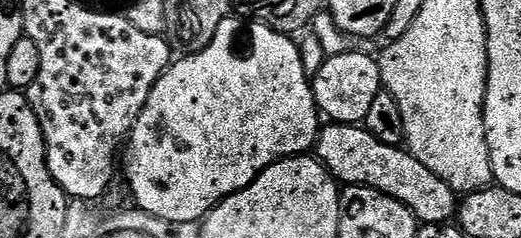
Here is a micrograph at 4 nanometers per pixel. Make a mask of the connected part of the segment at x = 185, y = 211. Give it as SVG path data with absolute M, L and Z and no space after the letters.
M232 16L226 18L225 21L219 25L217 28L217 32L215 33L215 39L211 41L209 45L206 46L203 50L196 50L194 52L188 53L186 56L188 58L183 58L176 61L174 64L167 67L167 70L161 76L161 80L157 80L157 84L153 88L153 92L149 96L149 100L145 104L145 108L141 112L141 116L137 120L137 124L131 130L131 137L125 146L125 162L127 158L127 182L131 185L131 194L135 197L134 205L138 207L138 209L143 210L147 214L151 214L153 217L160 217L161 220L167 221L193 221L199 222L200 220L206 219L207 215L211 213L212 210L215 209L219 203L223 202L227 199L230 194L236 194L238 190L243 190L247 187L249 183L251 183L262 170L265 168L269 168L274 162L279 161L280 158L297 158L303 155L306 155L308 152L314 151L315 144L319 140L319 131L321 129L321 121L319 122L319 118L321 119L321 111L319 105L315 103L315 92L313 89L312 79L305 72L305 64L301 58L301 52L299 51L299 43L296 41L294 37L290 34L283 33L282 30L268 24L263 20L255 20L259 22L242 22L238 16Z

